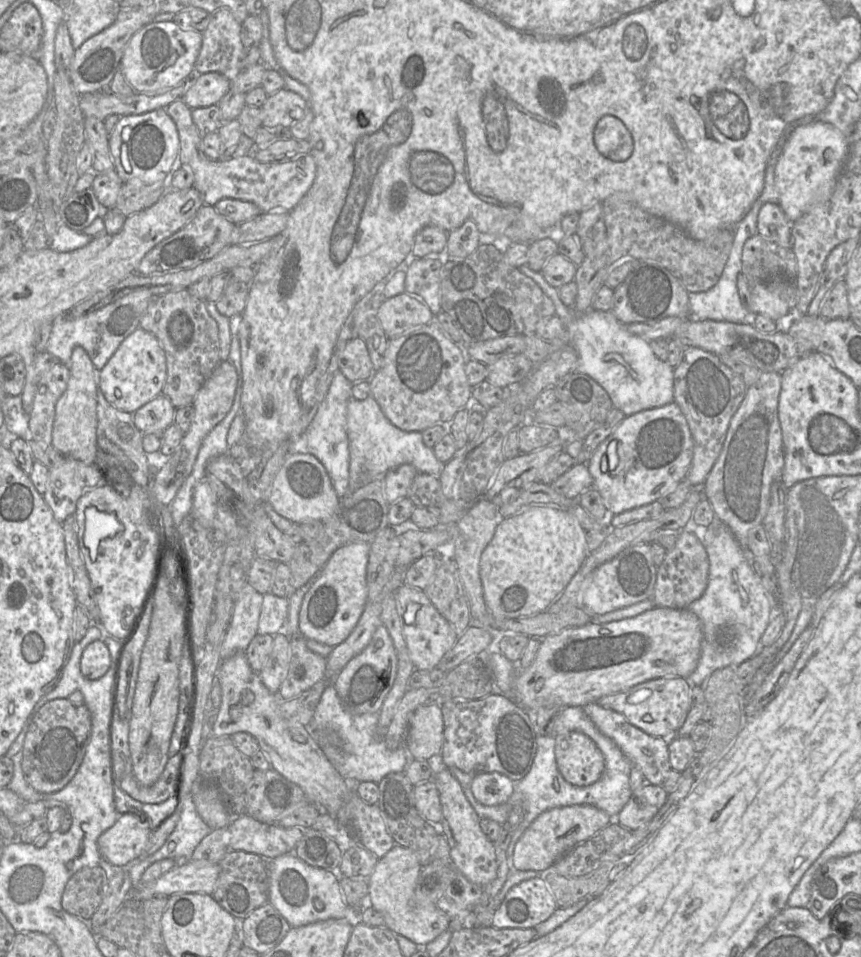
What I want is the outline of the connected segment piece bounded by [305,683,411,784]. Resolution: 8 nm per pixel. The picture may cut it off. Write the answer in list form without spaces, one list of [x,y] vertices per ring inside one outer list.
[[[329,683],[323,691],[314,715],[308,726],[308,733],[321,748],[327,759],[336,771],[349,783],[359,783],[364,781],[378,784],[387,774],[393,772],[403,772],[411,757],[405,746],[397,749],[388,748],[384,736],[378,736],[379,713],[366,713],[354,715],[343,707],[333,683]]]

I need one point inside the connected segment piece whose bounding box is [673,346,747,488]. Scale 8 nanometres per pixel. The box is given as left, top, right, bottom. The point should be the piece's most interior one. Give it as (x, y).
(708, 393)

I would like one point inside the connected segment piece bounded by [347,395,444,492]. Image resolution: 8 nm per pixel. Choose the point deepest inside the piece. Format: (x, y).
(375, 445)

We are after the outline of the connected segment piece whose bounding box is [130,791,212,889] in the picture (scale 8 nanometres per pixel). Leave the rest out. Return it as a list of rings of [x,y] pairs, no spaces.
[[[191,791],[191,793],[185,796],[180,818],[163,846],[131,867],[132,889],[135,886],[142,885],[141,877],[143,873],[154,862],[165,858],[172,858],[177,863],[191,860],[195,848],[211,831],[212,829],[197,812]]]

